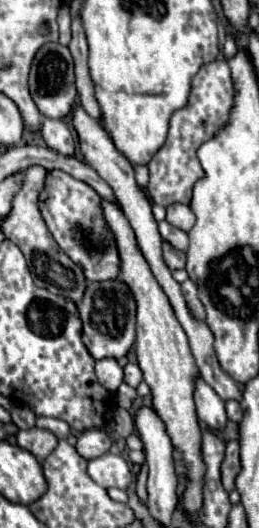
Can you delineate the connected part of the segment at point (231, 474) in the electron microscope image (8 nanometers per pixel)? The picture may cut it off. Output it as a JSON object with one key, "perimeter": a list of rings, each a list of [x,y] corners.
{"perimeter":[[[229,441],[227,449],[225,449],[225,459],[221,463],[221,481],[225,491],[233,491],[235,489],[235,477],[241,469],[239,463],[239,441]]]}

